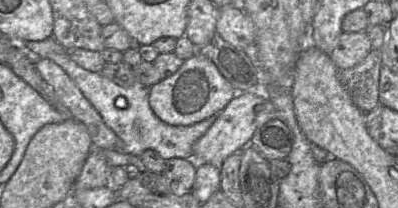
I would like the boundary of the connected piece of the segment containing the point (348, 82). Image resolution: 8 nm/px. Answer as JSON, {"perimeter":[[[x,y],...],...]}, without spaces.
{"perimeter":[[[372,50],[366,58],[351,68],[339,69],[338,79],[353,103],[364,113],[379,103],[379,76],[382,59],[379,50]]]}

